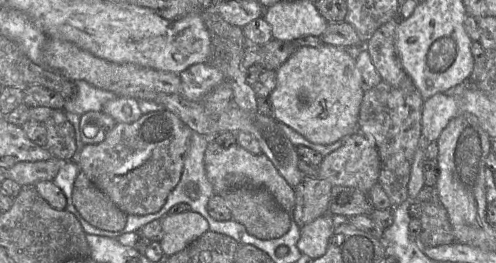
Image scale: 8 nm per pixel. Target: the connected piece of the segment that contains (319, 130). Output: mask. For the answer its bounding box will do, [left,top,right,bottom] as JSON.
[269,44,364,145]

